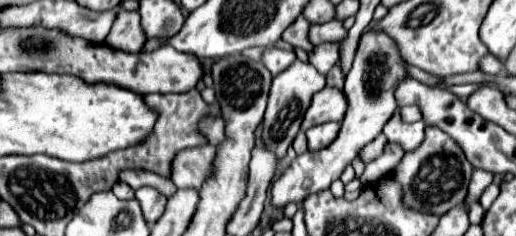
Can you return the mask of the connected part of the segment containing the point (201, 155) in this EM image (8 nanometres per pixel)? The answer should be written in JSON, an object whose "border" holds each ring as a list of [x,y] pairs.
{"border":[[[202,145],[202,147],[188,147],[176,153],[170,167],[170,181],[176,187],[194,187],[200,189],[204,183],[208,169],[212,169],[212,159],[216,155],[214,145]]]}

